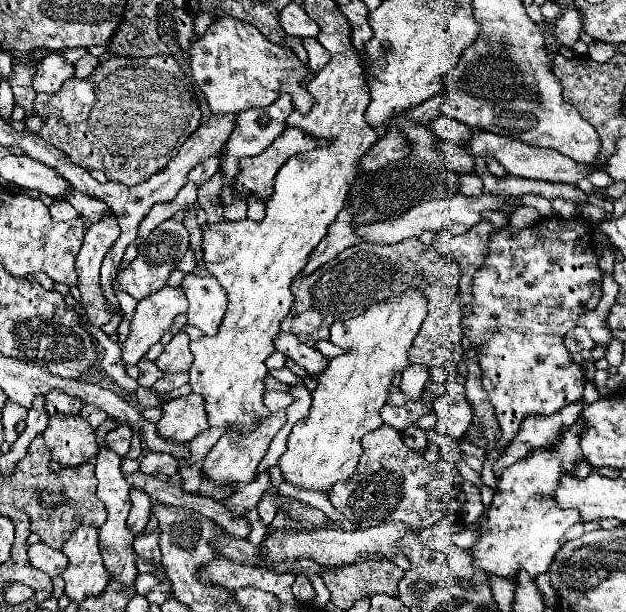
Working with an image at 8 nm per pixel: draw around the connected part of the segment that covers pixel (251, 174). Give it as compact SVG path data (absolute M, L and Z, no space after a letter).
M287 126L285 132L269 146L263 150L263 154L253 156L253 158L241 158L241 174L237 174L237 178L233 178L231 186L237 194L237 198L241 200L249 200L249 198L257 198L259 202L267 202L269 196L273 194L273 176L277 174L277 170L287 162L287 158L299 154L299 152L307 152L307 150L315 150L319 146L329 146L331 140L319 140L309 136L307 132L303 132L301 128L293 128Z

